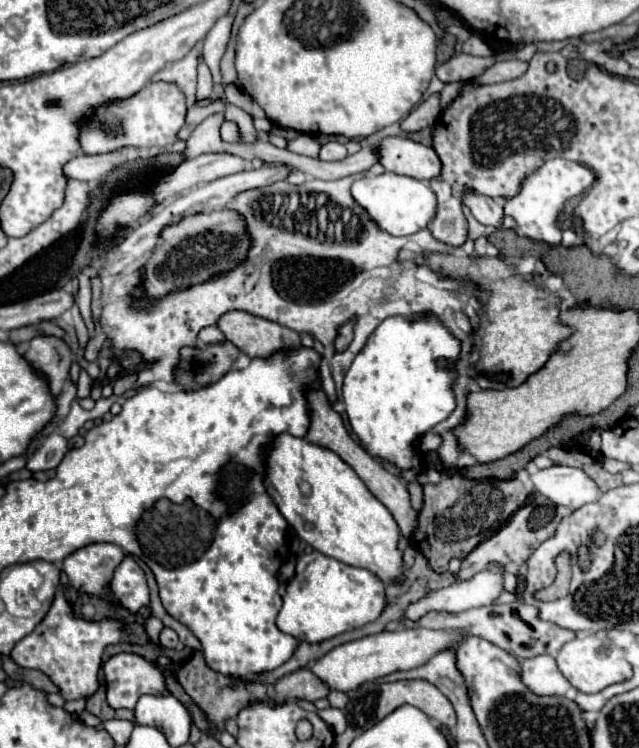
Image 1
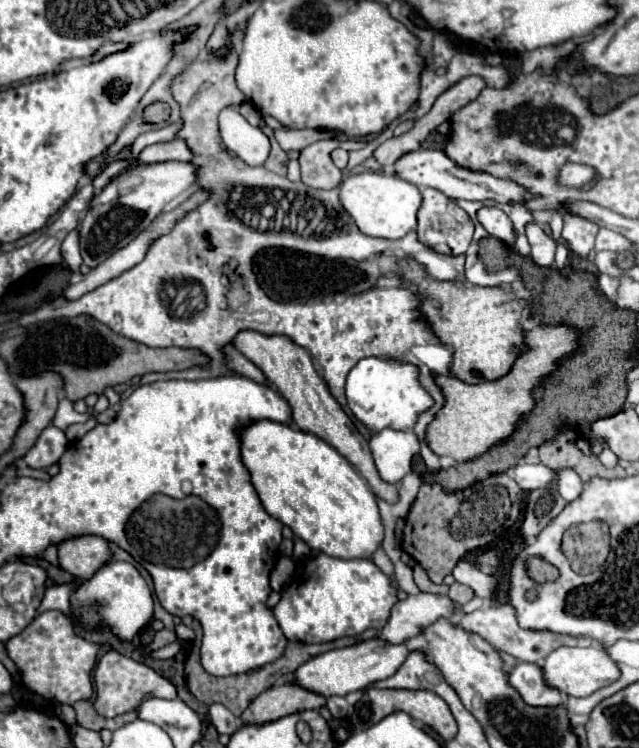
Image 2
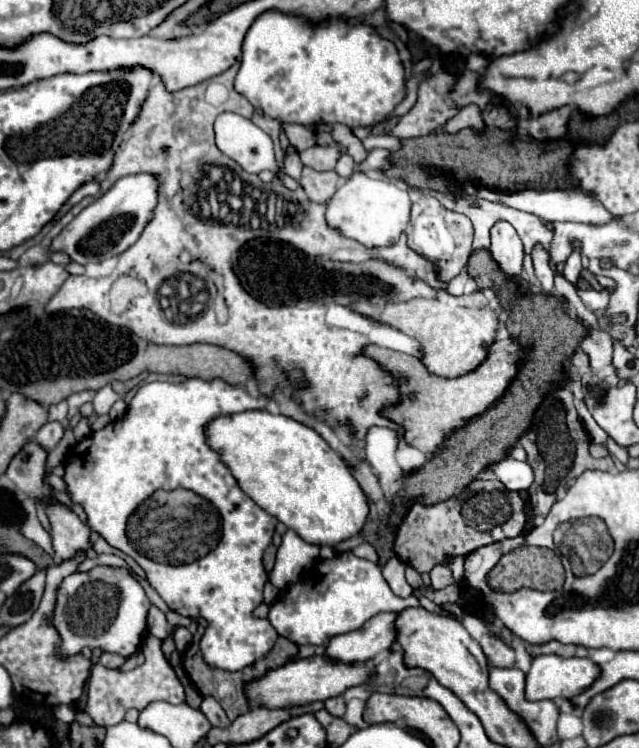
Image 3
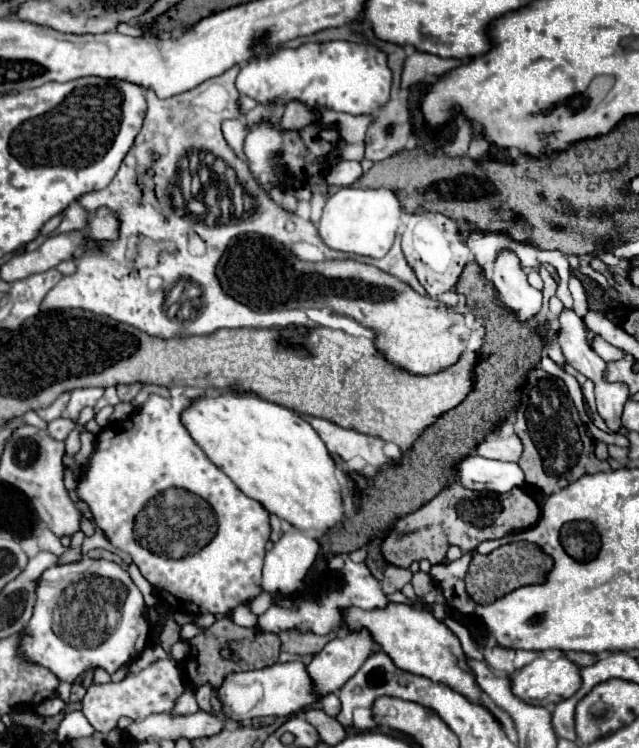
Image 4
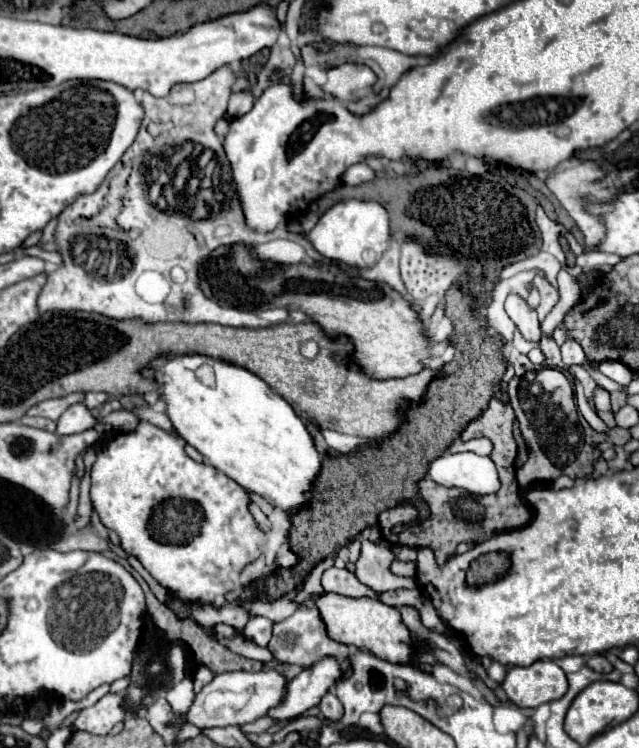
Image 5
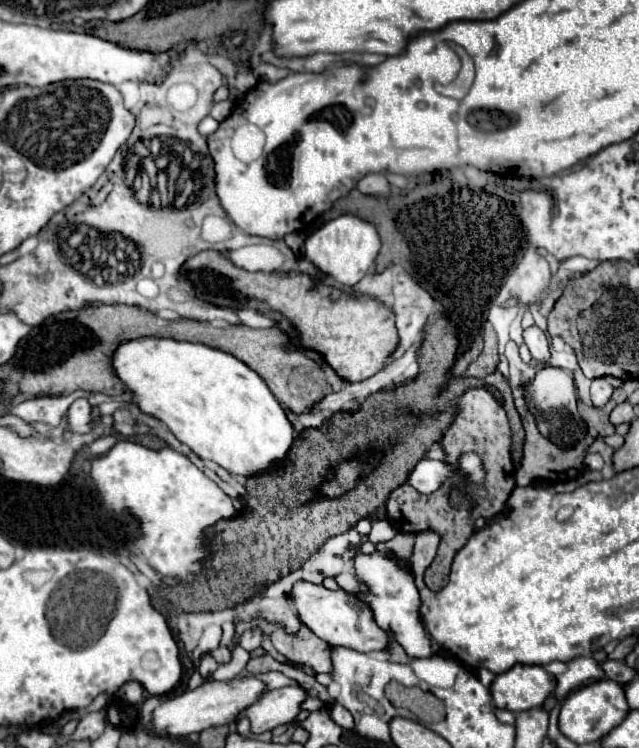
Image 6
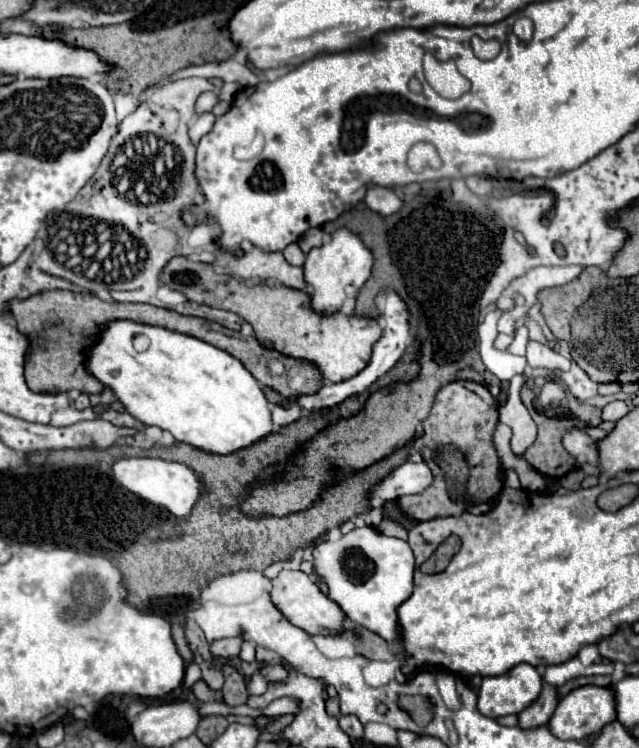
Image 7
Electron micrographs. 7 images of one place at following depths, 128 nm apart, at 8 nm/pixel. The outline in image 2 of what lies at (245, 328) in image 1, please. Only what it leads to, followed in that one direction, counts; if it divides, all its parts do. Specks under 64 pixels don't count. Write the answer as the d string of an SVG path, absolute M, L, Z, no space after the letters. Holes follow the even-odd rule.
M256 330L238 332L234 336L232 344L250 362L254 362L264 372L264 376L270 380L270 384L288 400L288 404L292 406L292 418L302 432L310 432L310 434L322 438L324 442L328 442L332 448L336 448L360 472L360 476L368 482L368 486L376 498L386 500L390 504L398 502L398 486L388 484L380 478L374 458L372 458L372 452L368 448L368 442L362 438L362 434L356 430L352 420L346 416L346 412L334 400L326 382L316 374L312 358L306 348L298 346L288 336L280 336L280 334L266 336Z

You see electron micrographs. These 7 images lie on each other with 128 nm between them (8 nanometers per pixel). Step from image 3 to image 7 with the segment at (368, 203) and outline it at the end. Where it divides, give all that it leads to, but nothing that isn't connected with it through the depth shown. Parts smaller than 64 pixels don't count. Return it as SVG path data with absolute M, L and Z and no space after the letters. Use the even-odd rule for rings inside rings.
M338 228L328 242L324 242L318 248L312 248L304 262L304 274L308 284L312 286L312 308L316 312L336 312L342 308L342 302L346 300L346 286L364 286L364 282L370 278L374 256L370 248L362 242L362 238L348 228Z

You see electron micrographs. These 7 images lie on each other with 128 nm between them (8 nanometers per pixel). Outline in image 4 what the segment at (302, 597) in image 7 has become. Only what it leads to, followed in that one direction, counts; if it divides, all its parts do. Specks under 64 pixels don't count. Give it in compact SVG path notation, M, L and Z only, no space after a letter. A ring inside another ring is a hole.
M390 604L384 610L364 612L360 608L348 608L344 612L344 620L348 620L348 628L368 628L376 644L394 660L400 670L426 676L434 682L440 682L454 692L462 694L474 704L482 704L482 690L476 684L472 670L464 664L464 650L460 646L460 638L438 618L434 618L428 610L412 608L408 604Z

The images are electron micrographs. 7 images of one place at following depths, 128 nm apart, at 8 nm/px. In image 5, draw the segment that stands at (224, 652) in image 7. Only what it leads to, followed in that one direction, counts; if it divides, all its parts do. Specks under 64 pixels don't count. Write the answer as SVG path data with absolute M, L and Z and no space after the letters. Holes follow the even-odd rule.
M250 618L248 620L248 624L244 626L244 630L242 630L242 634L248 638L248 640L254 640L258 646L268 646L268 640L270 640L270 636L272 636L272 620L268 620L268 618L264 618L264 620L260 620L260 618Z

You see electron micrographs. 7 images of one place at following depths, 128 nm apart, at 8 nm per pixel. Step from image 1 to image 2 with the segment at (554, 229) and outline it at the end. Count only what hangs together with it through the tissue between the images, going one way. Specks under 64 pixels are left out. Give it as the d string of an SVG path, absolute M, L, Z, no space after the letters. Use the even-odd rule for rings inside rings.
M564 164L558 172L558 182L568 188L582 188L594 180L594 170L586 164ZM534 222L526 224L526 236L532 246L532 260L536 260L536 264L540 266L552 266L554 252L556 252L556 242L552 240L552 236L548 236L542 230L542 226Z

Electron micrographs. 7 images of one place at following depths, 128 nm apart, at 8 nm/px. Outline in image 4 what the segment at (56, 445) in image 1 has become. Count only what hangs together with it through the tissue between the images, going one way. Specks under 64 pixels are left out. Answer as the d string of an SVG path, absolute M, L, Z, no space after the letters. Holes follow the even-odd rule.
M58 418L58 420L52 420L48 424L48 434L54 438L54 440L64 440L70 430L74 428L74 422L68 420L68 418Z

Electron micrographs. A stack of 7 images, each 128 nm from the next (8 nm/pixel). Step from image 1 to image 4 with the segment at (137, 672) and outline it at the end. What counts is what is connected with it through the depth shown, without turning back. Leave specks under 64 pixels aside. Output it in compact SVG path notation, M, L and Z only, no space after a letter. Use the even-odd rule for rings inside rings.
M164 658L164 660L152 662L148 668L140 670L134 676L126 676L122 682L108 682L108 684L92 682L86 690L86 696L82 698L82 704L84 704L82 712L98 732L110 732L116 728L120 716L140 720L156 712L170 712L176 700L182 696L182 692L184 692L184 686L174 660Z

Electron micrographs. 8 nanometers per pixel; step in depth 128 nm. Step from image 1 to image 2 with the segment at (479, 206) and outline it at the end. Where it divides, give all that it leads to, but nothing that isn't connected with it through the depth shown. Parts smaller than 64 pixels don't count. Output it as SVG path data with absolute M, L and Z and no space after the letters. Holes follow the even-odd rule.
M484 206L478 210L478 222L490 236L500 236L500 240L508 240L514 246L516 232L510 218L496 206Z

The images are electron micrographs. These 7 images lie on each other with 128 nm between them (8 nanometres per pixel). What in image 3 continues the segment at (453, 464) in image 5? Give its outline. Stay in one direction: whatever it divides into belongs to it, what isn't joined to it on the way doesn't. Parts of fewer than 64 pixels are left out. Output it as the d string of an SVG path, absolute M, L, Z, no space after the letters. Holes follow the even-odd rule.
M506 458L490 466L490 472L508 488L508 490L528 490L534 482L534 468L528 462Z

